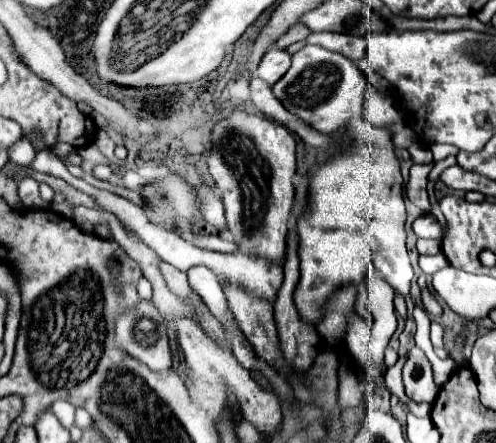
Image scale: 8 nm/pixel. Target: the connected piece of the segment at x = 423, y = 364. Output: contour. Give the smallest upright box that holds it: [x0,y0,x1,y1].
[403,347,439,403]

